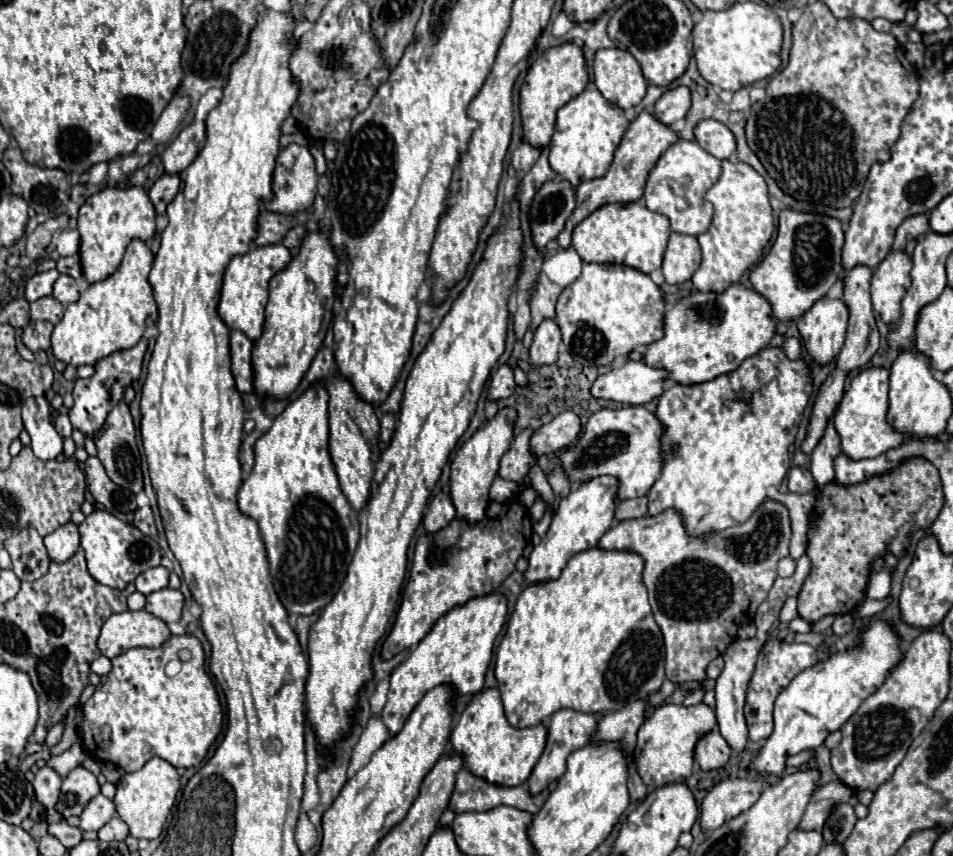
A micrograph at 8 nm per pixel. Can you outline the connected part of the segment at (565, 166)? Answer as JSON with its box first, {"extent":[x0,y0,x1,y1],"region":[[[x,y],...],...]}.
{"extent":[550,89,630,187],"region":[[[584,89],[558,109],[556,131],[550,145],[550,167],[574,187],[578,181],[602,177],[612,163],[614,151],[622,141],[628,123],[630,121],[626,119],[624,111],[618,105],[606,101],[598,89]]]}

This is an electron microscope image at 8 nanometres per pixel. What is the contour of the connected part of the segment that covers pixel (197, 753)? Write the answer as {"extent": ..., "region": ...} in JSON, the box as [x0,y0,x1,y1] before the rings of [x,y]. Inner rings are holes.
{"extent":[82,635,222,773],"region":[[[194,635],[172,637],[158,649],[136,647],[112,659],[112,671],[108,681],[94,691],[94,695],[84,703],[84,723],[82,723],[82,745],[86,753],[98,761],[108,761],[122,767],[126,773],[138,771],[150,757],[162,757],[176,769],[198,767],[218,733],[222,731],[222,707],[212,679],[204,667],[204,649]],[[188,651],[190,657],[182,661],[178,675],[168,677],[164,667],[170,659],[180,659],[180,653]]]}

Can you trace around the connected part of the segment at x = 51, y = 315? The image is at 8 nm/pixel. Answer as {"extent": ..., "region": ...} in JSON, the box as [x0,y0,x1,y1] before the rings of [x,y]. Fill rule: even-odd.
{"extent":[30,297,64,323],"region":[[[42,297],[34,303],[30,303],[30,317],[34,321],[50,321],[50,323],[58,323],[64,315],[64,307],[54,299],[54,297]]]}

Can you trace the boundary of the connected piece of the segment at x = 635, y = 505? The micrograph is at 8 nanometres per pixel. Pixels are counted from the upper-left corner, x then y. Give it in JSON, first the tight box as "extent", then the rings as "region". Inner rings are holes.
{"extent":[616,497,648,521],"region":[[[636,497],[636,499],[624,499],[616,505],[616,521],[644,517],[648,513],[648,497]]]}

